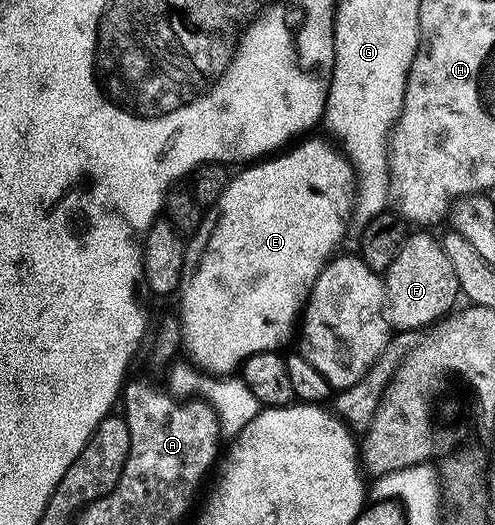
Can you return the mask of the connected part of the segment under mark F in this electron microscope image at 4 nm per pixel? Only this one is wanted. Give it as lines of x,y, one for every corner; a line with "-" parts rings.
411,231
404,246
400,246
400,254
396,254
392,266
384,273
388,311
393,323
402,330
423,330
437,325
460,300
456,270
452,270
441,239
426,232
429,231

